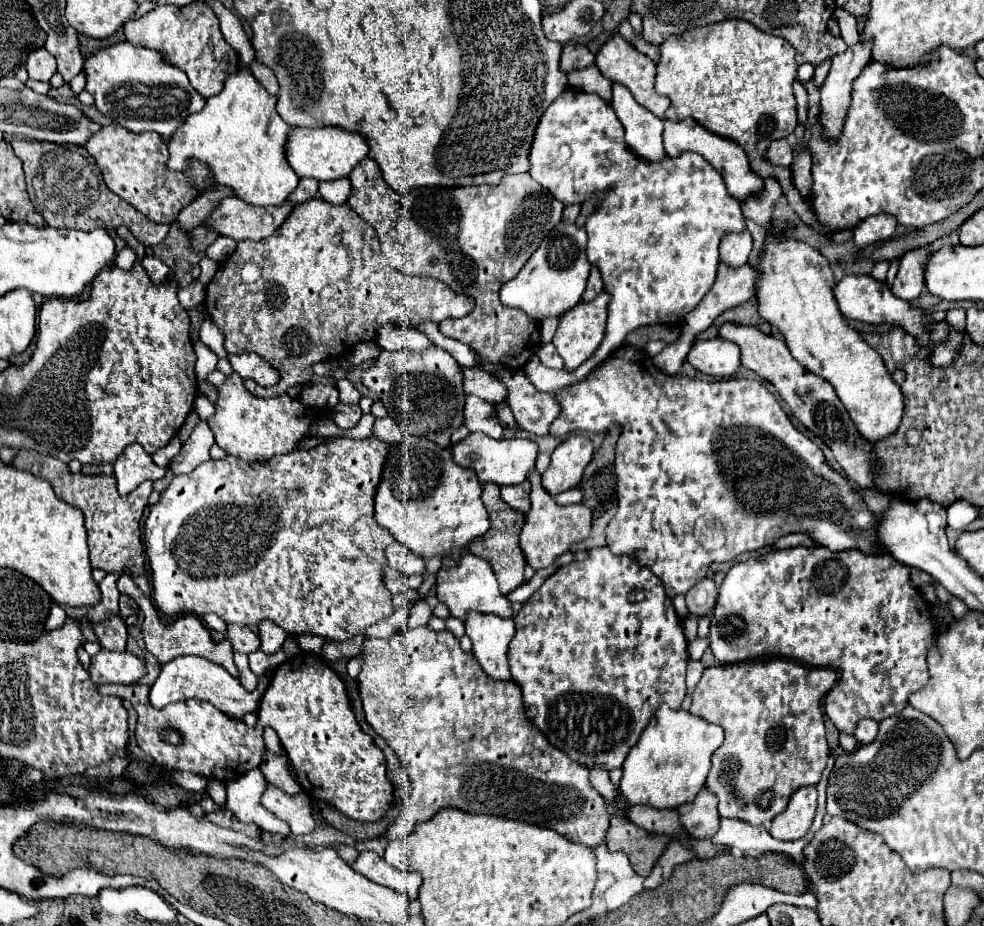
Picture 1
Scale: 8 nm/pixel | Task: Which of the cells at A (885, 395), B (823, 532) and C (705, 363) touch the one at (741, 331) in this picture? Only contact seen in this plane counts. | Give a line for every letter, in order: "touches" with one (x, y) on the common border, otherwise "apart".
A: touches (832, 388)
B: touches (851, 482)
C: touches (734, 344)

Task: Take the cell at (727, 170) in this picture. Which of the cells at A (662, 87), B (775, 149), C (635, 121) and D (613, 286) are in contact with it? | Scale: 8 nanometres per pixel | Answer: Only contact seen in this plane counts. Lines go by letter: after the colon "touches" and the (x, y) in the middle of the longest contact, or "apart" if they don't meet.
A: touches (720, 136)
B: apart
C: touches (662, 139)
D: touches (712, 168)

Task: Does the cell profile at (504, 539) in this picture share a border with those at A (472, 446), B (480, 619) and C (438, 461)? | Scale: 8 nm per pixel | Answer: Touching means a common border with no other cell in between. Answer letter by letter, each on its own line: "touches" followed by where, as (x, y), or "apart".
A: touches (493, 483)
B: apart
C: touches (487, 515)

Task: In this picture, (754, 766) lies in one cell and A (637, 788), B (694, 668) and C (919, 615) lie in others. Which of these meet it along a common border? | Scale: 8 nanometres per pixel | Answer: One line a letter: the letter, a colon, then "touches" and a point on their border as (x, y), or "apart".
A: touches (717, 748)
B: touches (698, 681)
C: touches (790, 660)

